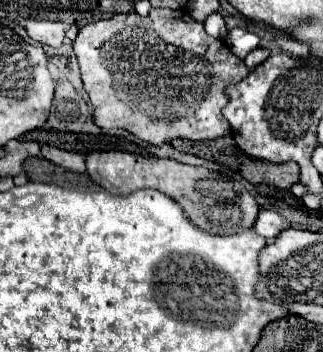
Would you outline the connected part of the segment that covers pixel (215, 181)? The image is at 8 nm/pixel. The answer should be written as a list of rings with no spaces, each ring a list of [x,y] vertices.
[[[106,150],[90,152],[86,156],[86,168],[92,182],[102,186],[110,194],[132,194],[140,188],[154,188],[164,192],[184,208],[188,220],[194,220],[194,224],[208,234],[226,236],[252,228],[260,210],[254,196],[240,182],[222,180],[218,172],[212,172],[202,166],[186,166],[168,158],[146,158],[132,152]]]

